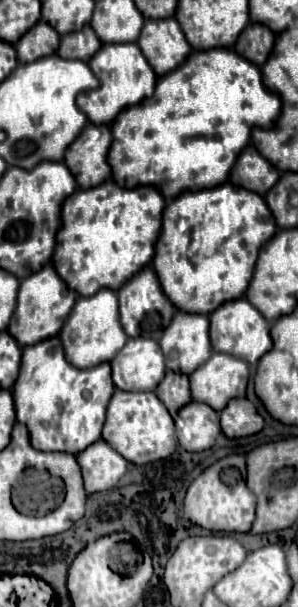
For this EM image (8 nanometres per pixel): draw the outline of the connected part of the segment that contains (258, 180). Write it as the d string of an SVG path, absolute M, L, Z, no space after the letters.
M251 144L241 152L231 172L233 184L249 188L251 192L257 192L261 196L265 196L265 192L269 192L269 188L273 188L277 180L279 170L273 168L273 164L269 164Z

